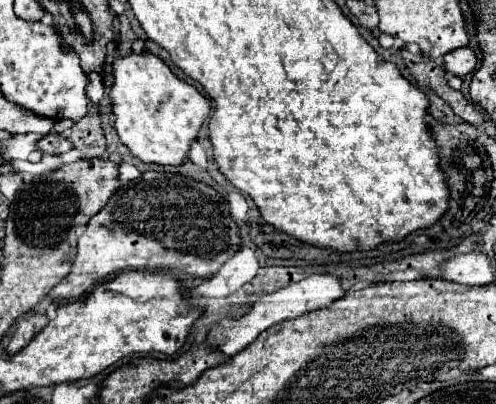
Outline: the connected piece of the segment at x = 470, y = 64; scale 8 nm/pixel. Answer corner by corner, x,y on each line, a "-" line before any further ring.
468,47
450,51
450,53
444,57
444,69
446,69
448,73
456,75
456,77
468,75
474,67
476,67
476,55
474,55

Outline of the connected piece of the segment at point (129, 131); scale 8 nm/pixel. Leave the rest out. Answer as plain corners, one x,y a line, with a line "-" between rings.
130,53
114,61
114,85
110,97
116,115
114,127
120,141
142,163
182,165
210,113
210,101
198,89
178,79
170,67
152,53

